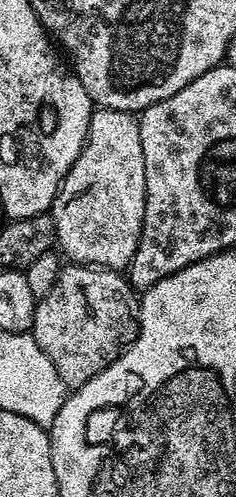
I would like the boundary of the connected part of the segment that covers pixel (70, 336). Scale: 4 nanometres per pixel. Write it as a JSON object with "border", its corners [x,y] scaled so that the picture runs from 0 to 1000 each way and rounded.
{"border":[[[297,529],[267,535],[263,547],[237,557],[237,573],[220,573],[220,584],[203,590],[203,598],[157,604],[144,620],[144,656],[136,672],[144,690],[169,694],[169,702],[186,710],[203,710],[203,726],[220,734],[237,734],[237,751],[246,753],[250,771],[267,771],[284,783],[326,783],[352,779],[390,759],[407,759],[407,751],[424,751],[475,726],[492,726],[504,714],[568,688],[585,674],[585,654],[593,648],[593,602],[564,577],[551,575],[551,563],[530,551],[470,545],[441,537],[386,537],[343,529]]]}

